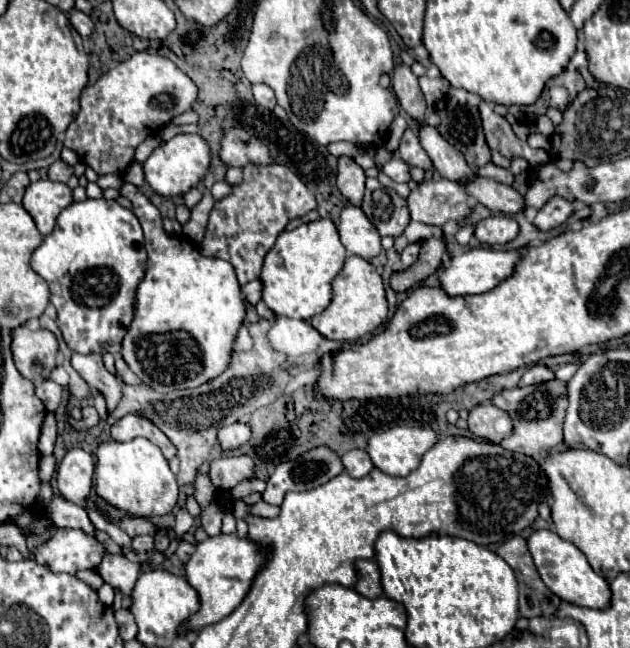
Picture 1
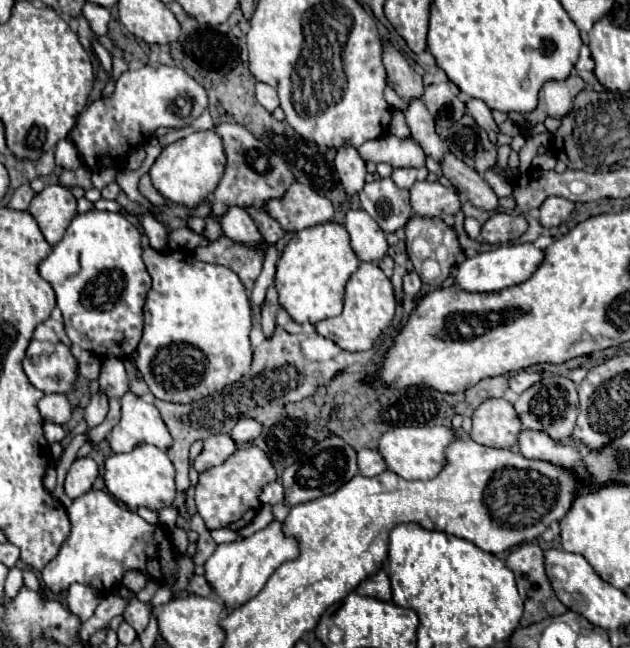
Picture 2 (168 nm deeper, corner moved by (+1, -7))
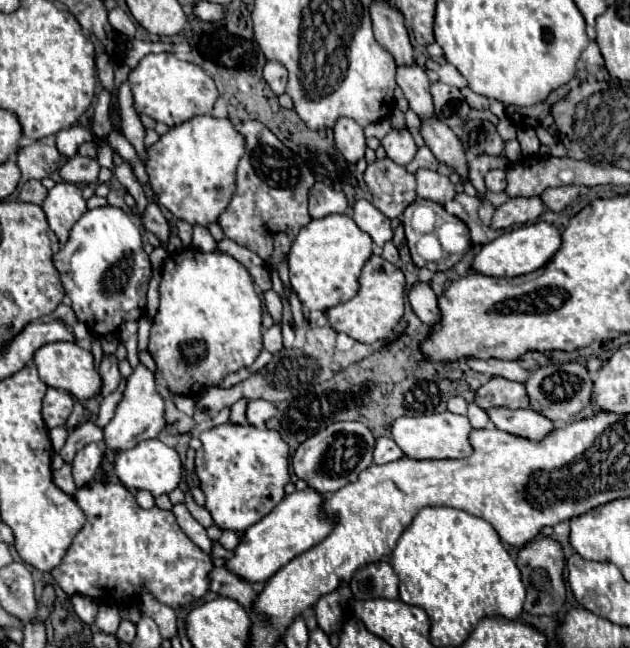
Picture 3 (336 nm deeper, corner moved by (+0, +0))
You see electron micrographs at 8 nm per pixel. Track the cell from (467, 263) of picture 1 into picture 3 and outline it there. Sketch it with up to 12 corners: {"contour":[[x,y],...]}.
{"contour":[[545,221],[481,247],[473,269],[517,277],[543,267],[561,247]]}

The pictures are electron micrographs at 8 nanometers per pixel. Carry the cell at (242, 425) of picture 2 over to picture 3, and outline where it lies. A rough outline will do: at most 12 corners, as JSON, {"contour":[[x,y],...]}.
{"contour":[[251,401],[247,421],[263,427],[267,419],[277,413],[269,401]]}

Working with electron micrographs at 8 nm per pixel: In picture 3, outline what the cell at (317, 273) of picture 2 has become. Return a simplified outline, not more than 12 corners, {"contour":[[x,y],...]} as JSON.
{"contour":[[349,215],[305,225],[289,277],[307,309],[353,299],[371,237]]}

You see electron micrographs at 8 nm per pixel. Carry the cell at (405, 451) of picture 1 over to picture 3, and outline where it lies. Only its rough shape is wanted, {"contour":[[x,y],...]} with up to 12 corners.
{"contour":[[465,415],[399,417],[391,435],[411,459],[473,453]]}

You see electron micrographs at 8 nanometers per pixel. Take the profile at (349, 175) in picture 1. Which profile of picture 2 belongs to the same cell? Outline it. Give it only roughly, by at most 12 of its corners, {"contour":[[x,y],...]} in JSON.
{"contour":[[354,146],[336,152],[336,172],[348,196],[364,188],[366,164]]}

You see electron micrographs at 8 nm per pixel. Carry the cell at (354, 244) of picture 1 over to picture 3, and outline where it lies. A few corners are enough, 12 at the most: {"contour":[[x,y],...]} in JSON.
{"contour":[[367,199],[353,205],[353,221],[383,247],[391,221]]}

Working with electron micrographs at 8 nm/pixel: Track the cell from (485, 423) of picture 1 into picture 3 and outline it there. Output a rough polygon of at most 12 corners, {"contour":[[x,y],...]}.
{"contour":[[493,377],[477,389],[481,409],[529,407],[523,383]]}

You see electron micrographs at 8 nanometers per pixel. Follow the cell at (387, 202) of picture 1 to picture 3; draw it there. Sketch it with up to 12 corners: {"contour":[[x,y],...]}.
{"contour":[[389,157],[367,165],[373,205],[389,219],[417,197],[415,177]]}

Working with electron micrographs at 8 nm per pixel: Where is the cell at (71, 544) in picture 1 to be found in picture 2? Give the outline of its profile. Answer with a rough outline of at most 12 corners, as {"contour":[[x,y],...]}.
{"contour":[[104,490],[68,508],[72,530],[42,570],[60,594],[116,590],[130,568],[186,590],[190,558],[162,526]]}

